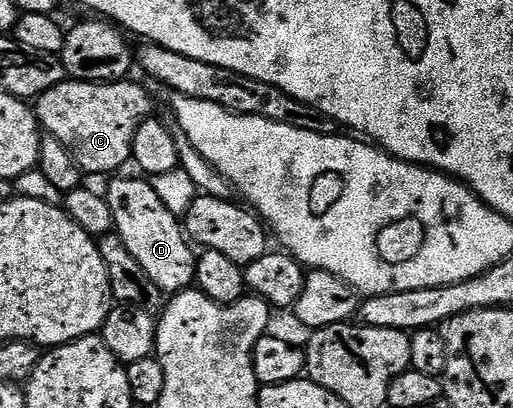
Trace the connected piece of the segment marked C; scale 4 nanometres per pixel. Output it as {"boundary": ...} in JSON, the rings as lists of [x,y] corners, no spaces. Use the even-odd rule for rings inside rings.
{"boundary":[[[64,80],[49,88],[34,99],[33,109],[39,125],[50,137],[71,151],[71,156],[78,164],[80,171],[87,174],[114,175],[126,162],[132,161],[131,144],[139,125],[147,121],[151,110],[151,98],[132,80],[122,82],[76,82]]]}

